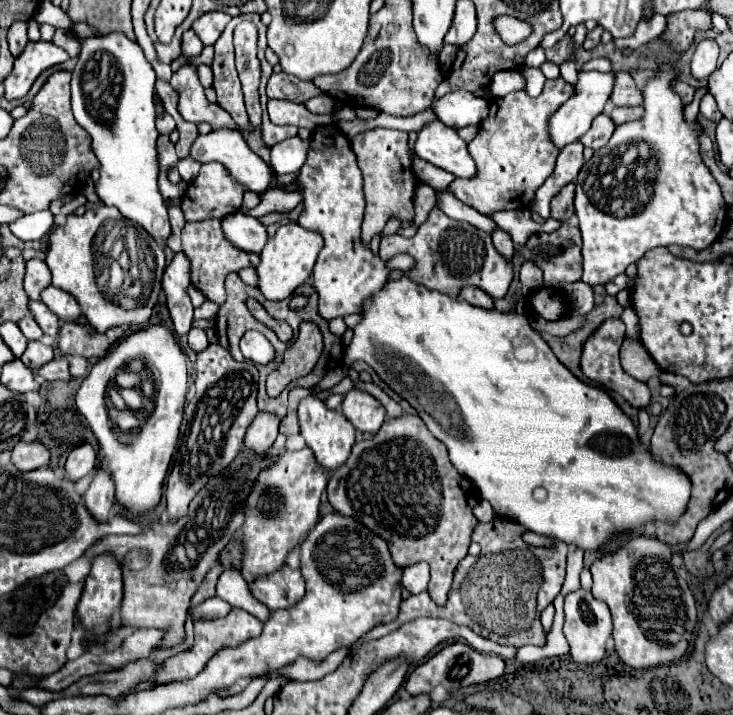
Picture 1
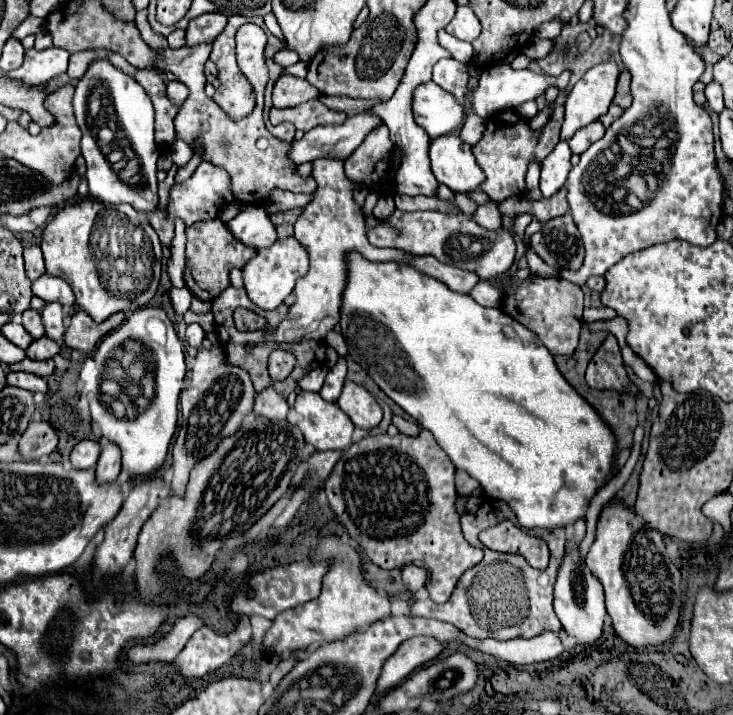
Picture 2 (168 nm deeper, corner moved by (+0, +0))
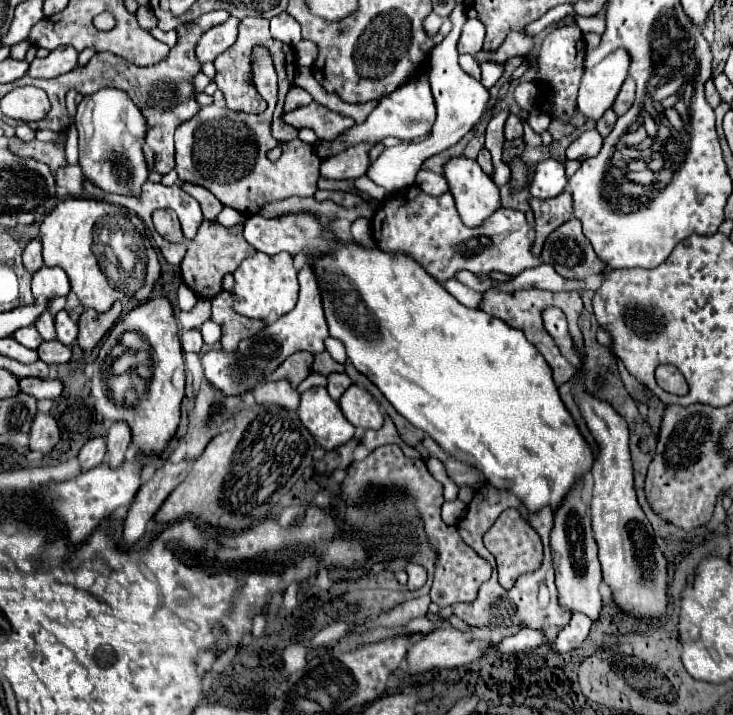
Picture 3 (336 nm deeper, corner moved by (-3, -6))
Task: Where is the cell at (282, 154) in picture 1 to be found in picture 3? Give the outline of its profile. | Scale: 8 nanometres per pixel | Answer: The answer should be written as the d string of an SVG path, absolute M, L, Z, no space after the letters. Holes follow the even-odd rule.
M411 80L405 86L401 86L399 90L383 96L379 100L379 106L369 114L369 118L363 124L357 124L357 126L345 130L343 134L339 134L337 138L333 138L329 142L315 142L313 148L315 148L315 154L321 160L325 160L325 158L331 158L331 156L345 152L347 148L351 148L355 144L363 144L363 142L377 144L387 136L395 136L401 140L421 140L421 138L431 134L431 128L435 124L435 116L437 116L437 112L435 112L435 102L433 102L429 82Z

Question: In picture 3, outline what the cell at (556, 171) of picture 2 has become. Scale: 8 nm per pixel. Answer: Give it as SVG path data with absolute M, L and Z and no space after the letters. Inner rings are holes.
M553 158L539 162L535 176L529 184L529 190L533 194L533 198L555 198L557 194L561 194L567 186L567 174L565 174L565 164L557 162Z

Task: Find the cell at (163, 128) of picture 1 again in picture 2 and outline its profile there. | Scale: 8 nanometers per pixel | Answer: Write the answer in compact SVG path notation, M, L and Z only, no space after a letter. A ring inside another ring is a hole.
M176 140L172 150L170 150L170 158L180 168L180 166L184 166L192 158L192 150L190 150L190 146L184 140Z

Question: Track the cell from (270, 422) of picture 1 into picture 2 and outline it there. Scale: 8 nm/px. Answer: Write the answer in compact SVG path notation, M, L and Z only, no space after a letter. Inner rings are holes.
M266 388L262 392L256 392L256 398L254 398L254 412L258 416L264 416L272 422L280 422L286 418L290 406L288 406L288 400L284 396L280 396L274 388Z

